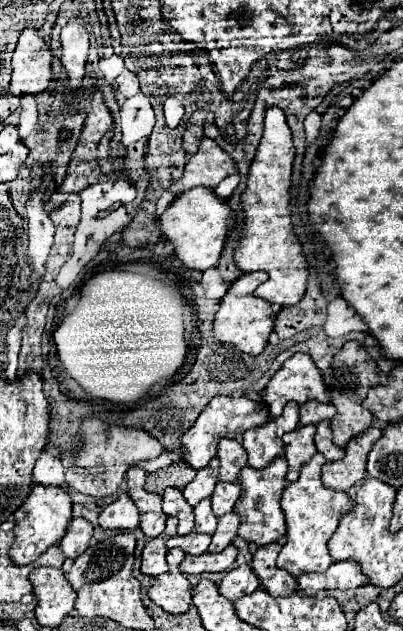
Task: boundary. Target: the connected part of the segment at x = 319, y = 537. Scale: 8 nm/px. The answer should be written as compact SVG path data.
M317 452L303 466L299 480L285 486L285 492L281 498L281 508L287 520L287 542L283 550L279 552L277 566L291 572L293 576L301 576L305 572L325 572L333 564L327 542L333 536L341 516L351 512L353 508L353 502L345 492L331 492L323 486L321 468L325 462L327 462L325 456Z

